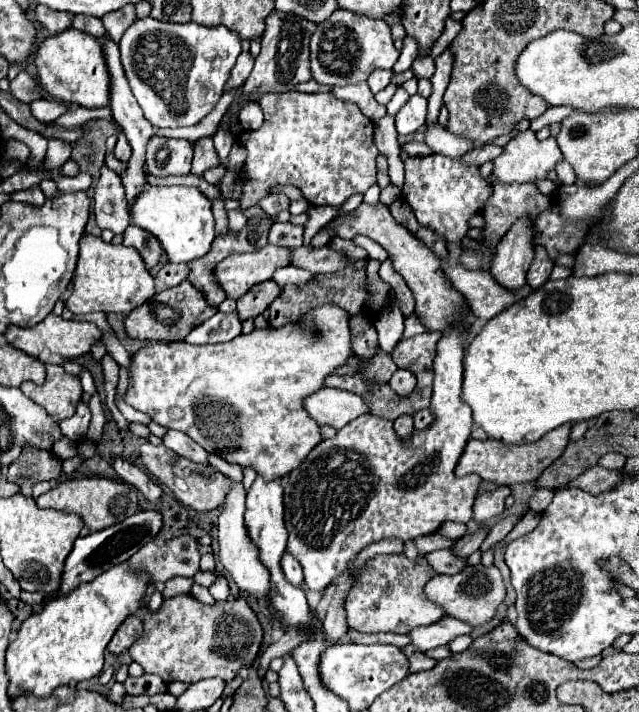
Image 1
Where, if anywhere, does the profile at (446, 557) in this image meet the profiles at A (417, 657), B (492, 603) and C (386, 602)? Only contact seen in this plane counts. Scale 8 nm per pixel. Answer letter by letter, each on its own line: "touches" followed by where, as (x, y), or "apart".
A: apart
B: touches (450, 574)
C: touches (428, 565)

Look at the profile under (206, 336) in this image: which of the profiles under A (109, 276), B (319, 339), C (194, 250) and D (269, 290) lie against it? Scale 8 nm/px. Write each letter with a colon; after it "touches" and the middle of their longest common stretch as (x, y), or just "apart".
A: apart
B: touches (211, 343)
C: apart
D: touches (238, 316)

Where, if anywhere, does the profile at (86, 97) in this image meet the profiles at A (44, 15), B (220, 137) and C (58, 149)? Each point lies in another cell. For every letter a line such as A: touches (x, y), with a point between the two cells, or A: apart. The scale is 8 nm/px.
A: touches (60, 32)
B: apart
C: apart

